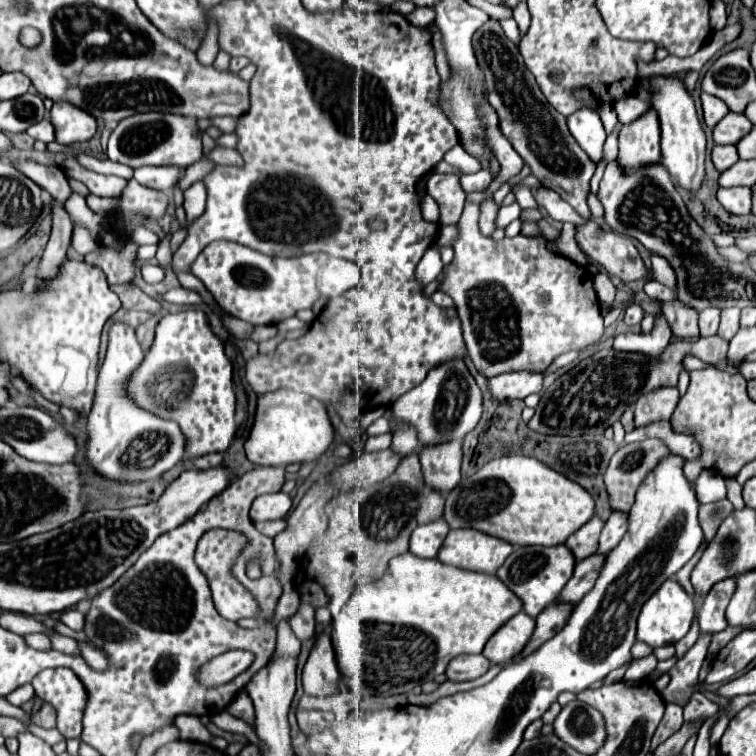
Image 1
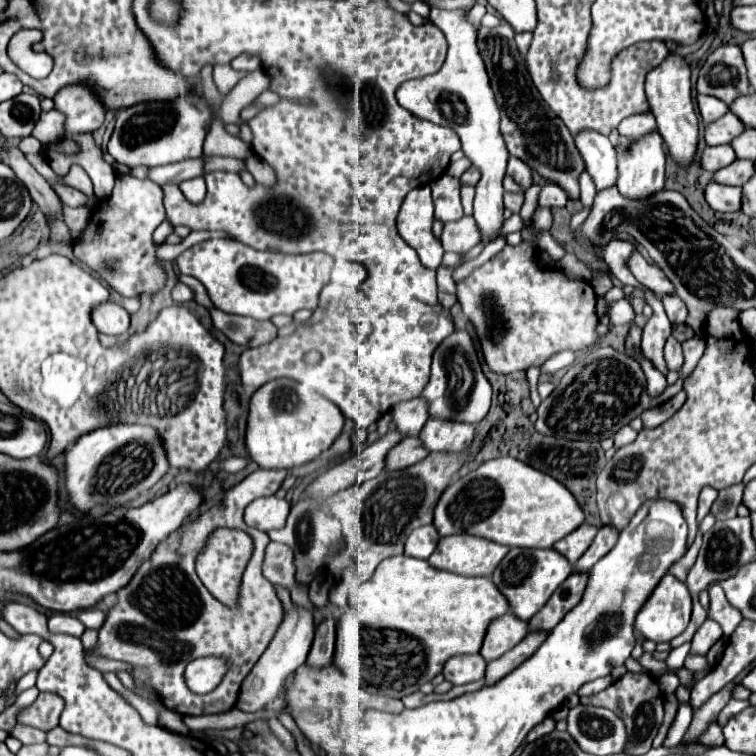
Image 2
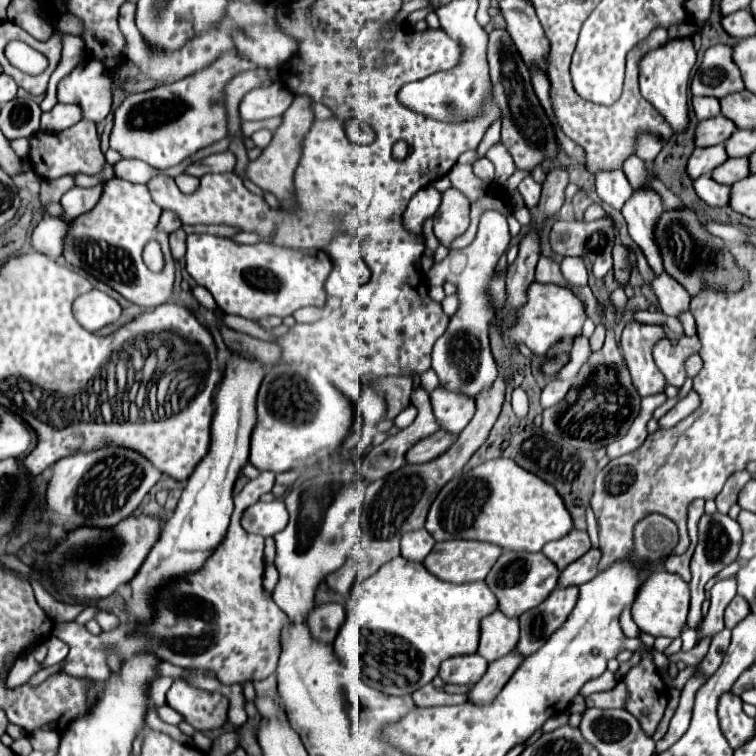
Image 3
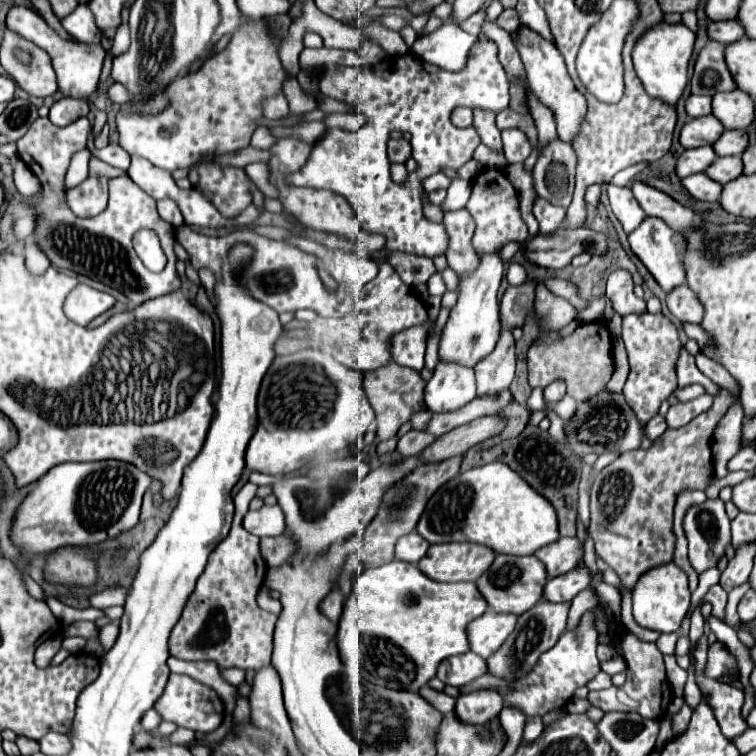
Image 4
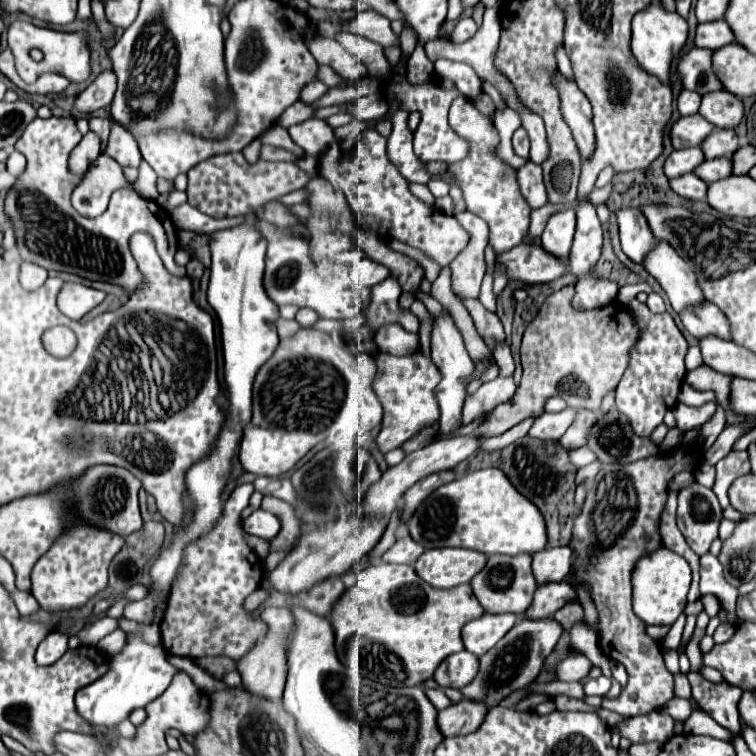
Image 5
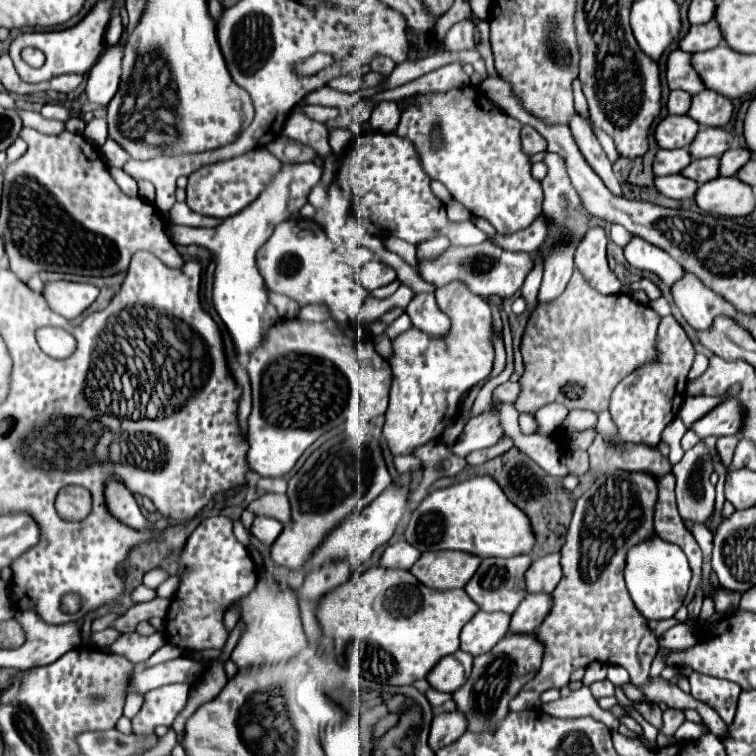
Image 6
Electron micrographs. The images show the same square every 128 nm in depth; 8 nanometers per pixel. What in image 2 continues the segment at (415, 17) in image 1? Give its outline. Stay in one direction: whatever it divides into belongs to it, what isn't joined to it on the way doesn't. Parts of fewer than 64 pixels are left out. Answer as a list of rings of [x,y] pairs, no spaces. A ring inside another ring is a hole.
[[[432,8],[430,22],[436,24],[448,40],[448,58],[444,66],[430,76],[408,80],[396,90],[396,100],[402,108],[412,112],[418,118],[430,120],[434,124],[452,128],[462,140],[462,152],[472,160],[472,164],[482,172],[480,182],[476,184],[474,200],[474,220],[482,234],[482,240],[490,242],[500,236],[504,222],[504,204],[502,204],[502,178],[506,174],[508,150],[500,134],[500,112],[490,88],[490,78],[484,66],[484,60],[476,46],[478,26],[468,22],[468,10],[438,10]]]

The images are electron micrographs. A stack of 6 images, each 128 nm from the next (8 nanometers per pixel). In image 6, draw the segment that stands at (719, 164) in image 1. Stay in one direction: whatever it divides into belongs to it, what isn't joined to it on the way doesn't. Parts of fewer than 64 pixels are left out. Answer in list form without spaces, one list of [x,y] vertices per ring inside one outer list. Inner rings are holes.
[[[678,148],[678,150],[658,150],[654,156],[652,172],[654,176],[668,176],[668,174],[678,174],[682,168],[692,162],[692,156],[688,156],[688,150]]]

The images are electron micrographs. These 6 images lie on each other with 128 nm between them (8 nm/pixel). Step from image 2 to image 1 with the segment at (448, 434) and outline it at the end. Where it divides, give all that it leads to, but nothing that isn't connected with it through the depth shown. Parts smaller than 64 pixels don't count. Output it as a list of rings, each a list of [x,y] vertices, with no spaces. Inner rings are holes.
[[[462,440],[420,448],[420,464],[426,484],[444,496],[460,482]]]

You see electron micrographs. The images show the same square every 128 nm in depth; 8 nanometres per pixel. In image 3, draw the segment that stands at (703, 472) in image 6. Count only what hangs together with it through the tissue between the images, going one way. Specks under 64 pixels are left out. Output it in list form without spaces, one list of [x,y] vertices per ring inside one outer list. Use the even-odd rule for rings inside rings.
[[[714,512],[714,514],[702,514],[702,518],[698,520],[698,546],[692,554],[692,562],[690,562],[690,570],[692,570],[692,582],[690,582],[690,590],[692,590],[692,602],[690,602],[690,612],[688,612],[688,624],[690,628],[696,628],[696,624],[702,620],[702,612],[700,606],[704,602],[704,586],[710,578],[714,578],[722,568],[726,568],[730,562],[738,560],[738,550],[742,544],[742,530],[738,526],[736,520],[732,520],[726,514]]]

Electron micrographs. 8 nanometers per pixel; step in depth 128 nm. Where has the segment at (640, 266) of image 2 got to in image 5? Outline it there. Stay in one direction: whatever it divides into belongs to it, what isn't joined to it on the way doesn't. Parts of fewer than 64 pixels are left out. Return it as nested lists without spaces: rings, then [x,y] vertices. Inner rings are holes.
[[[706,302],[704,308],[690,308],[680,312],[684,328],[694,338],[706,338],[706,336],[718,336],[722,340],[732,340],[730,336],[730,322],[720,308]]]

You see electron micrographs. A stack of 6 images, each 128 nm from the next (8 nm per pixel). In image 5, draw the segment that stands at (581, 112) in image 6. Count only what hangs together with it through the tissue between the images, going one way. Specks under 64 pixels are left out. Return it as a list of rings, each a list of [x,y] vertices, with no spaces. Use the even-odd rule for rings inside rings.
[[[562,48],[558,50],[558,70],[560,70],[560,74],[562,74],[564,78],[568,78],[568,80],[574,80],[574,72],[572,72],[570,60],[568,60],[568,56],[566,56],[566,52],[564,52]]]

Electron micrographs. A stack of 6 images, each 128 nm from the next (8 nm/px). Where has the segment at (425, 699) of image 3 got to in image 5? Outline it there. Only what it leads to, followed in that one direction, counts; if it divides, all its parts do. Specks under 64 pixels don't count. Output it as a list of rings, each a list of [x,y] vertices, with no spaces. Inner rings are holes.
[[[442,688],[426,690],[426,696],[432,700],[432,704],[436,706],[436,710],[444,710],[446,706],[450,706],[450,700],[448,700],[448,696],[444,694],[444,690],[442,690]]]

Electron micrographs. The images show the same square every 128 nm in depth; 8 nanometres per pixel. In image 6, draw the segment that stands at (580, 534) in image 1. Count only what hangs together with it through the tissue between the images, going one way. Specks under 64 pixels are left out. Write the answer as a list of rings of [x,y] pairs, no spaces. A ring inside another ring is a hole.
[[[552,554],[552,556],[544,556],[532,562],[532,566],[526,570],[524,580],[526,580],[526,588],[528,592],[546,592],[552,594],[556,584],[562,578],[562,568],[560,568],[560,554]]]

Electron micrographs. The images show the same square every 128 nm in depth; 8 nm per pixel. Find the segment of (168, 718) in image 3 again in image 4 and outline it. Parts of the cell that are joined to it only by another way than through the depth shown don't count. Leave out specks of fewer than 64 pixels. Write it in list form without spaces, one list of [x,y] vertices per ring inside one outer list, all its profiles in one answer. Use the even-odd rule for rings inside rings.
[[[148,710],[148,712],[142,716],[140,726],[142,726],[144,730],[148,730],[148,732],[154,732],[154,730],[158,728],[158,724],[160,724],[160,722],[162,722],[162,720],[160,720],[158,712],[156,712],[156,710]]]

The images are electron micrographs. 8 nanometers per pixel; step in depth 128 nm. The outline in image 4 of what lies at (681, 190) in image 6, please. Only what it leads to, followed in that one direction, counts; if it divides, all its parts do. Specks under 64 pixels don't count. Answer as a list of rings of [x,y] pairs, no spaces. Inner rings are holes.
[[[692,174],[688,178],[682,180],[684,188],[696,198],[696,200],[704,200],[704,202],[716,202],[720,198],[720,188],[722,184],[710,180],[704,174]]]

